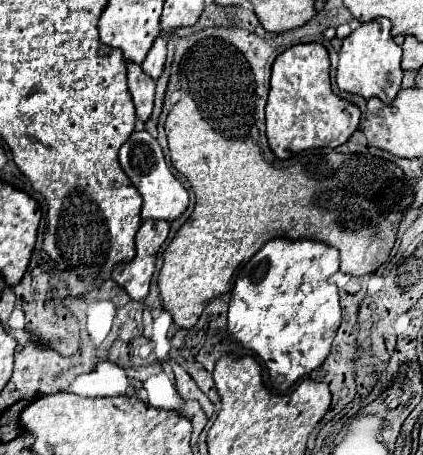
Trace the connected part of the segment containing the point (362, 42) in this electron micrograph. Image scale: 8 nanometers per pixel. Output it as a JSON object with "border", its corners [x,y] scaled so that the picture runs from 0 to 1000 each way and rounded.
{"border":[[[875,44],[809,88],[809,105],[799,114],[794,185],[804,198],[851,207],[861,215],[894,211],[903,224],[922,229],[941,207],[950,180],[946,132],[950,105],[931,92],[922,75],[922,44]]]}

